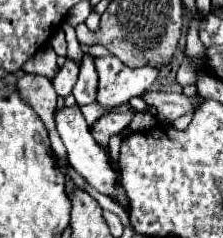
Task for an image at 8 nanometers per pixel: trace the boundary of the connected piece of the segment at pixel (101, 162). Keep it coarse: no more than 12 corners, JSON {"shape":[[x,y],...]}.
{"shape":[[80,106],[56,112],[70,166],[130,212],[120,174]]}

